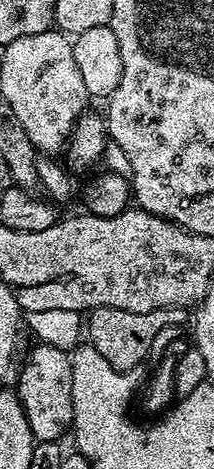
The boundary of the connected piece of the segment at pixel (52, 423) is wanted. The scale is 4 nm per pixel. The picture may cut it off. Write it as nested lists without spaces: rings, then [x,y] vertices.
[[[36,344],[32,350],[32,363],[24,374],[22,401],[30,432],[37,442],[60,442],[63,434],[72,428],[74,400],[72,399],[72,360],[69,351],[53,346]]]

